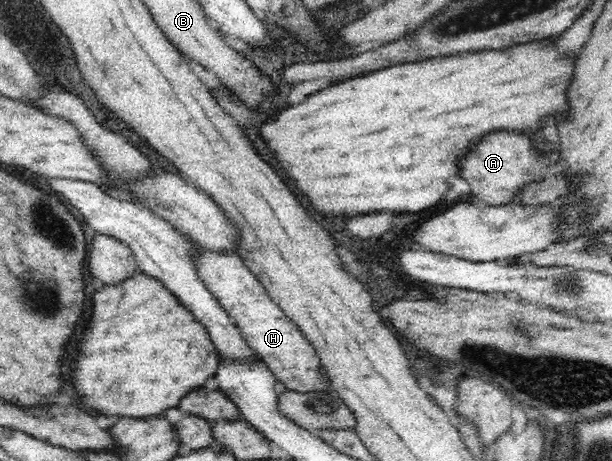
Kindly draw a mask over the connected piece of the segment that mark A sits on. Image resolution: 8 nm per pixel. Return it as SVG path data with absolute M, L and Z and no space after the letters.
M497 130L497 134L489 134L489 138L483 138L480 144L473 146L473 150L461 160L461 178L466 180L470 186L470 195L480 198L488 206L502 206L513 202L517 198L516 194L531 180L539 178L539 170L549 164L549 156L541 156L531 144L527 135L509 134L507 130Z

